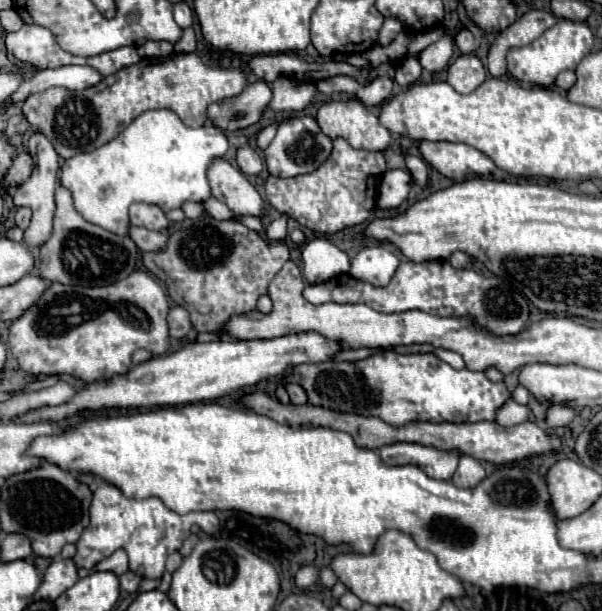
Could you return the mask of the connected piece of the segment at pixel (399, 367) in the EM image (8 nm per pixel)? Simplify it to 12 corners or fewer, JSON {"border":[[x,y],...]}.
{"border":[[435,354],[299,364],[311,406],[493,422],[511,396]]}

